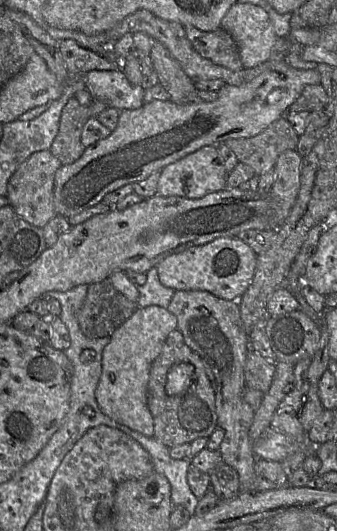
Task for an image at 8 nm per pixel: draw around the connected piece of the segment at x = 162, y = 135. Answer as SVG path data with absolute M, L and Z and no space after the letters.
M277 37L265 71L240 86L225 84L212 102L180 104L171 100L154 100L138 109L122 110L116 128L108 137L87 147L76 162L56 171L56 214L72 217L100 203L107 194L143 181L153 173L160 173L164 167L202 147L254 137L264 131L284 116L305 86L317 85L321 81L317 69L299 70L288 64L290 46L287 38Z

